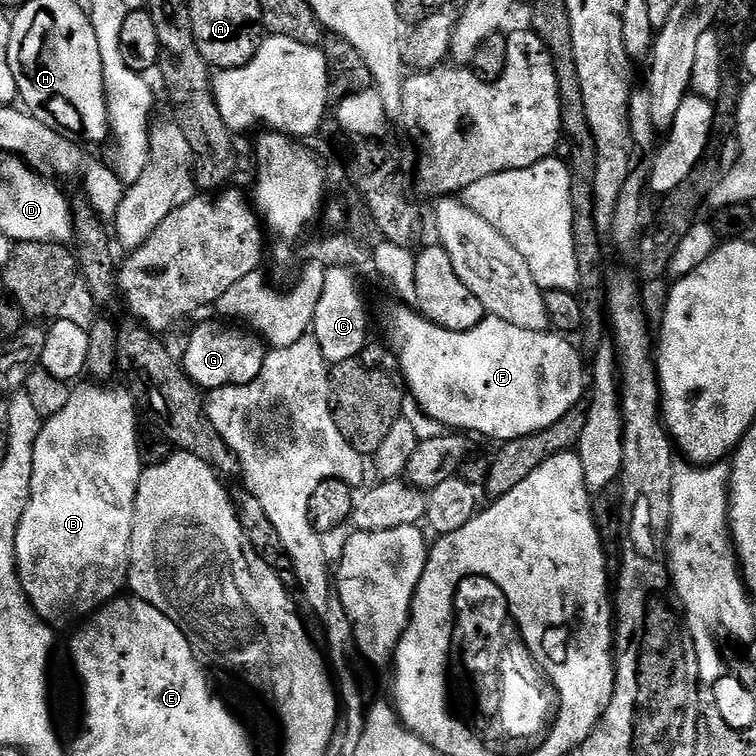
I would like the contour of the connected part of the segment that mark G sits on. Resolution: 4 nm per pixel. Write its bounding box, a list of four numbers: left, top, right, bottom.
[182,322,266,390]

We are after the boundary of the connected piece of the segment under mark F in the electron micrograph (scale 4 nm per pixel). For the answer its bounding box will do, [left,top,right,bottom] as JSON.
[380,303,586,442]

